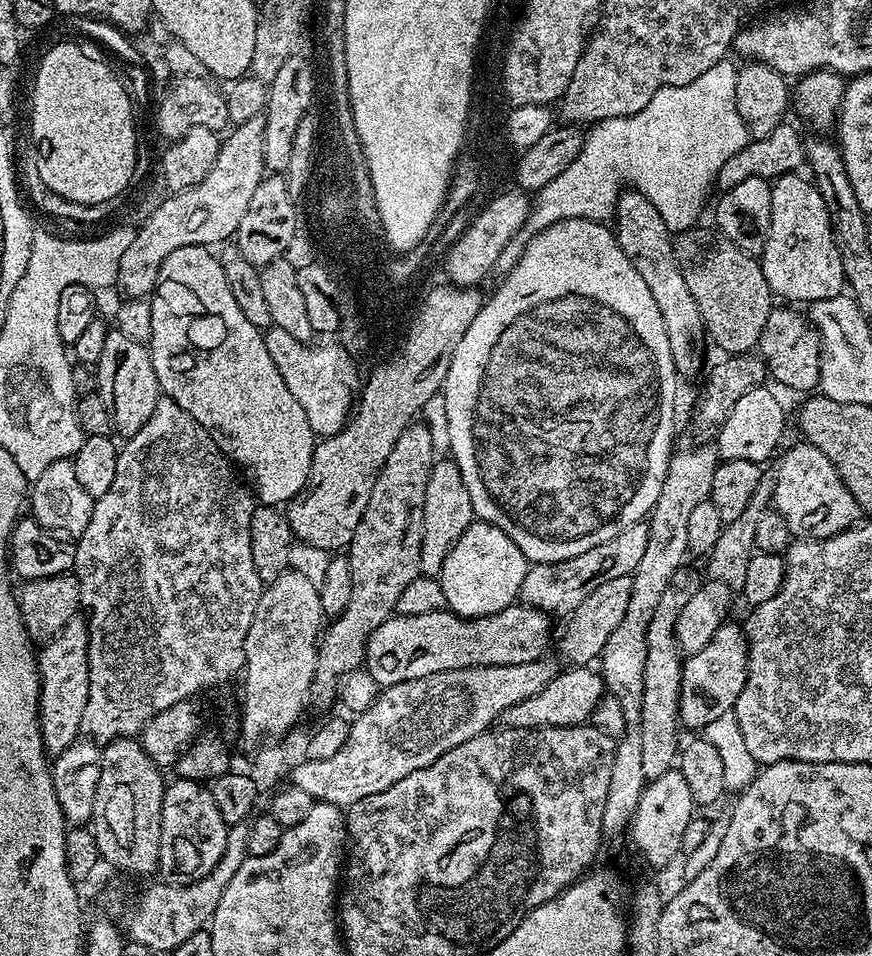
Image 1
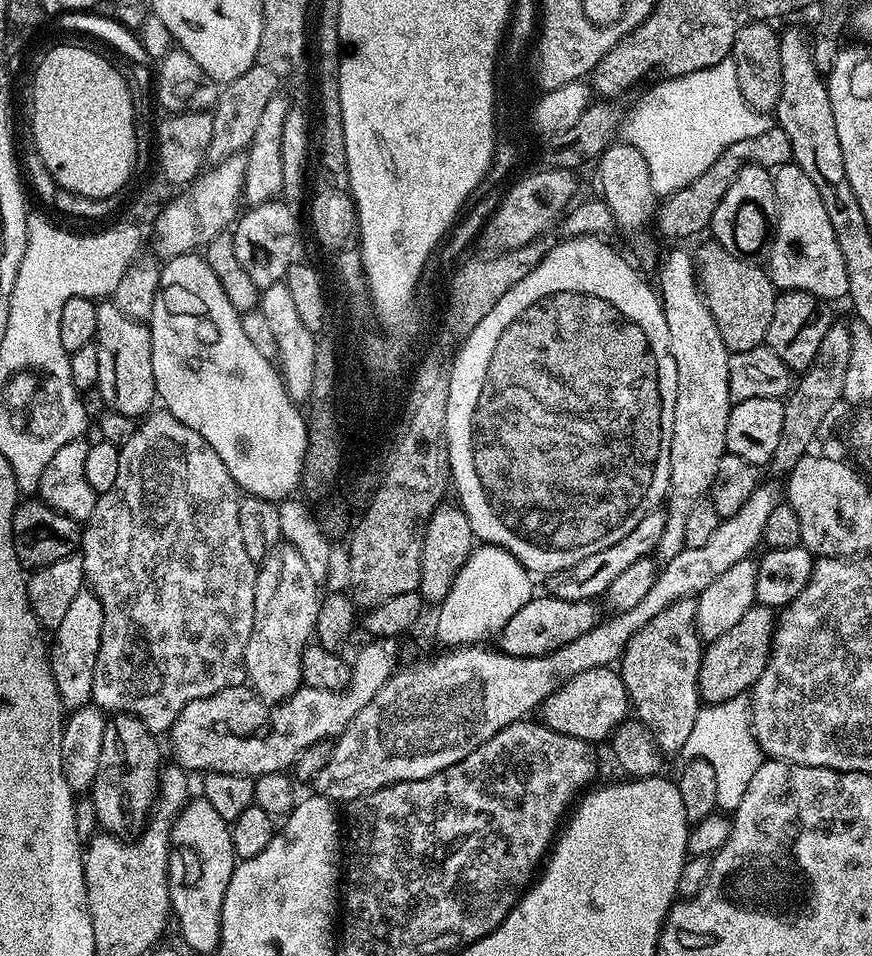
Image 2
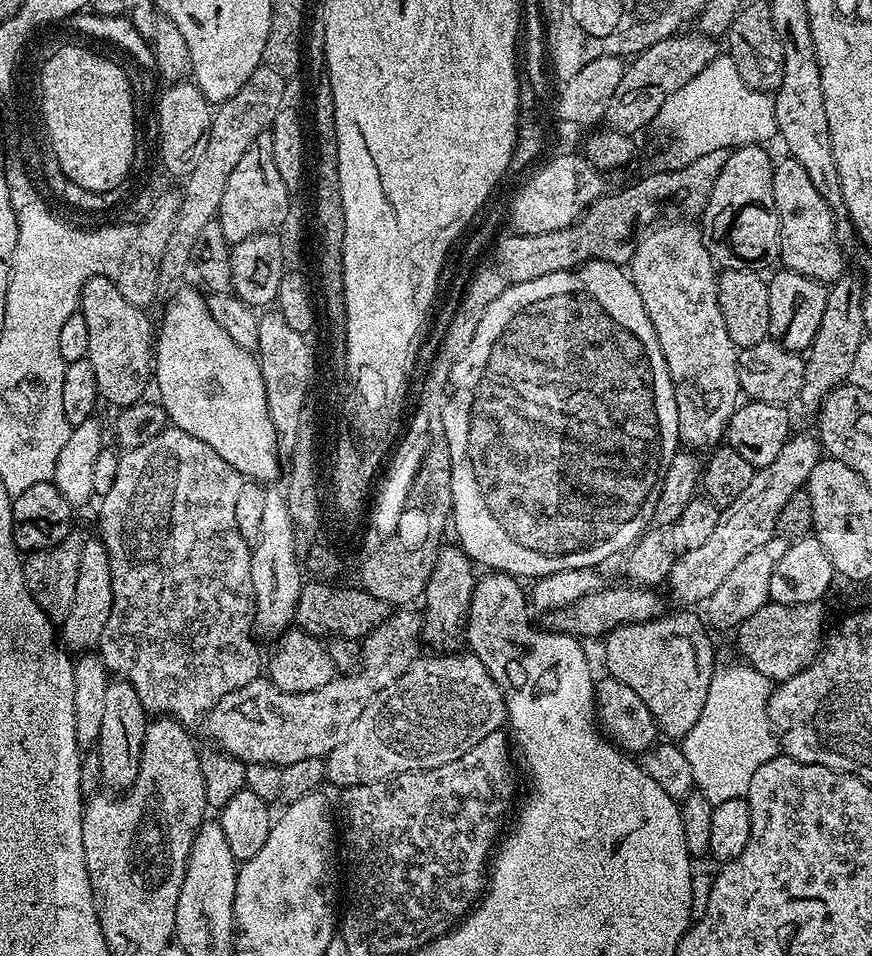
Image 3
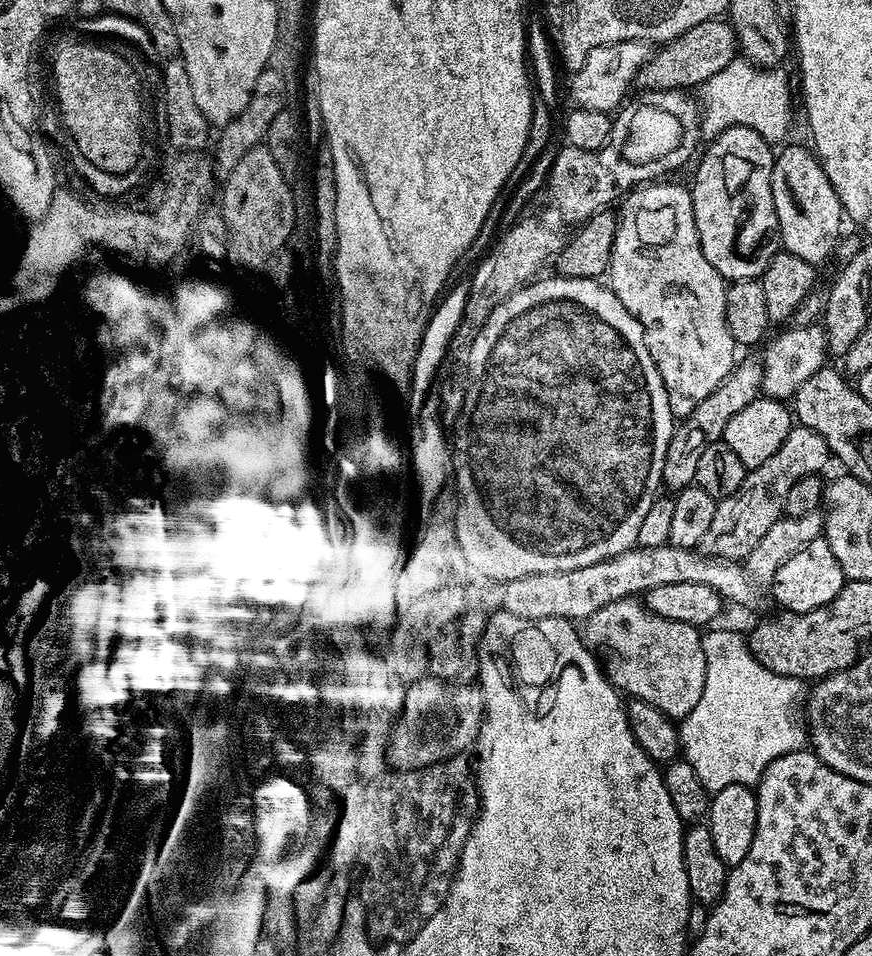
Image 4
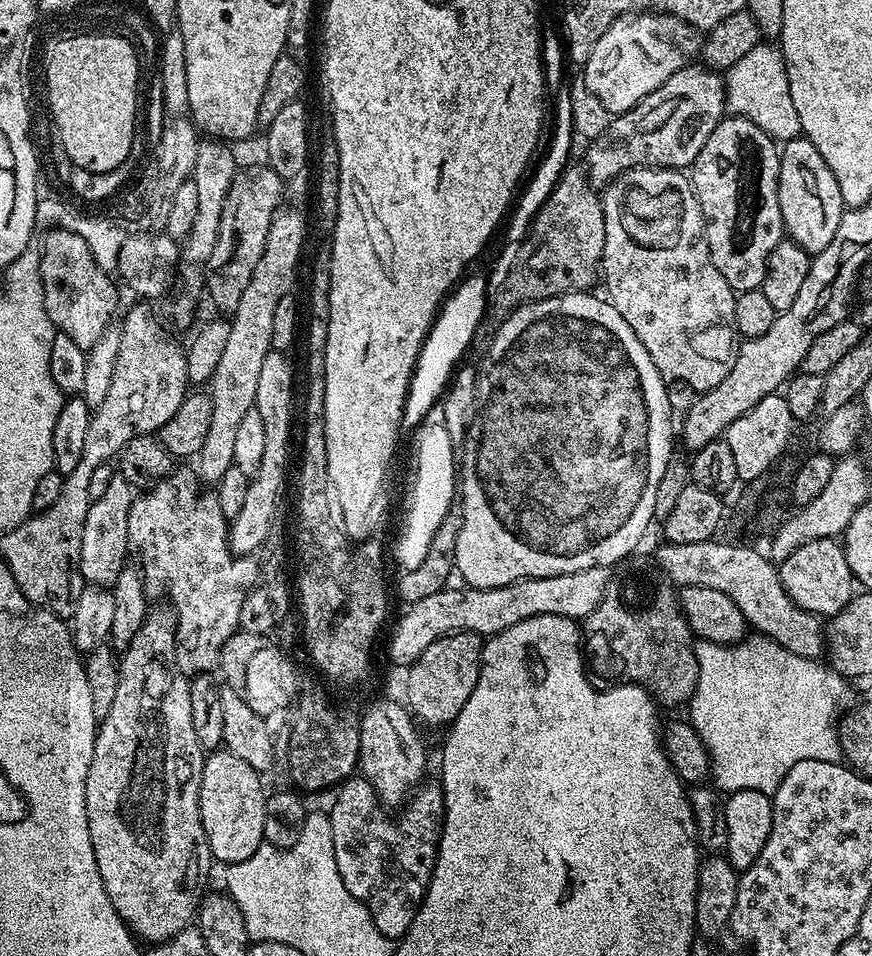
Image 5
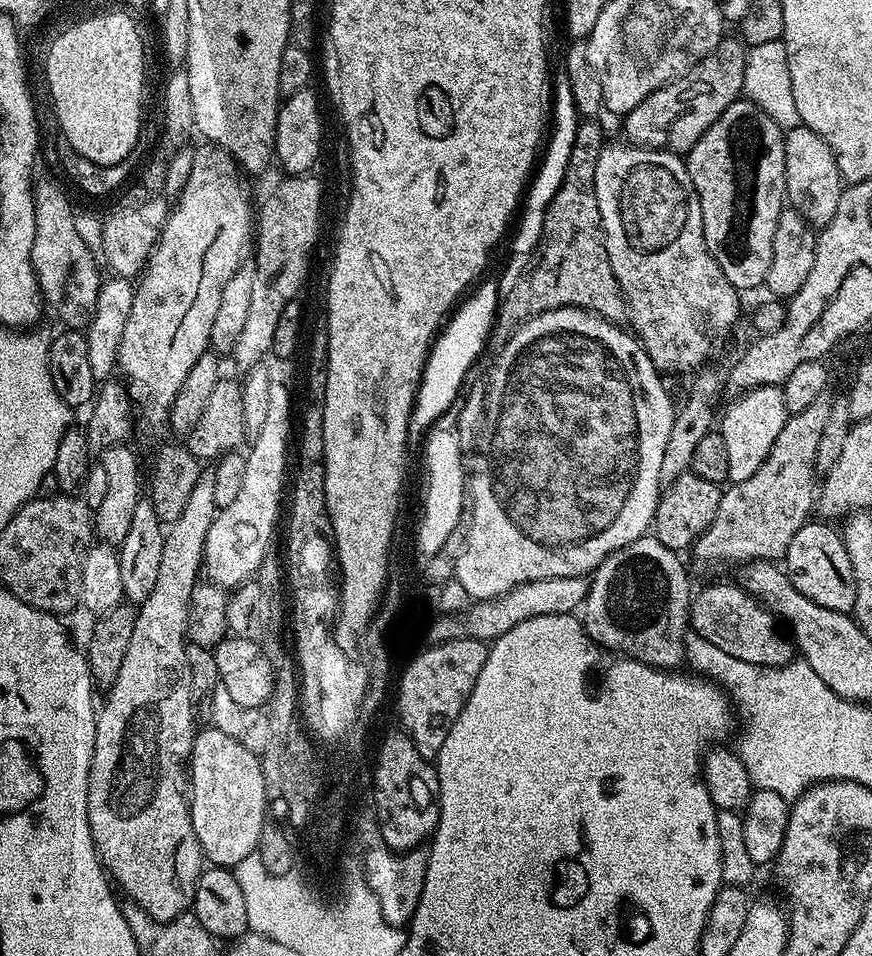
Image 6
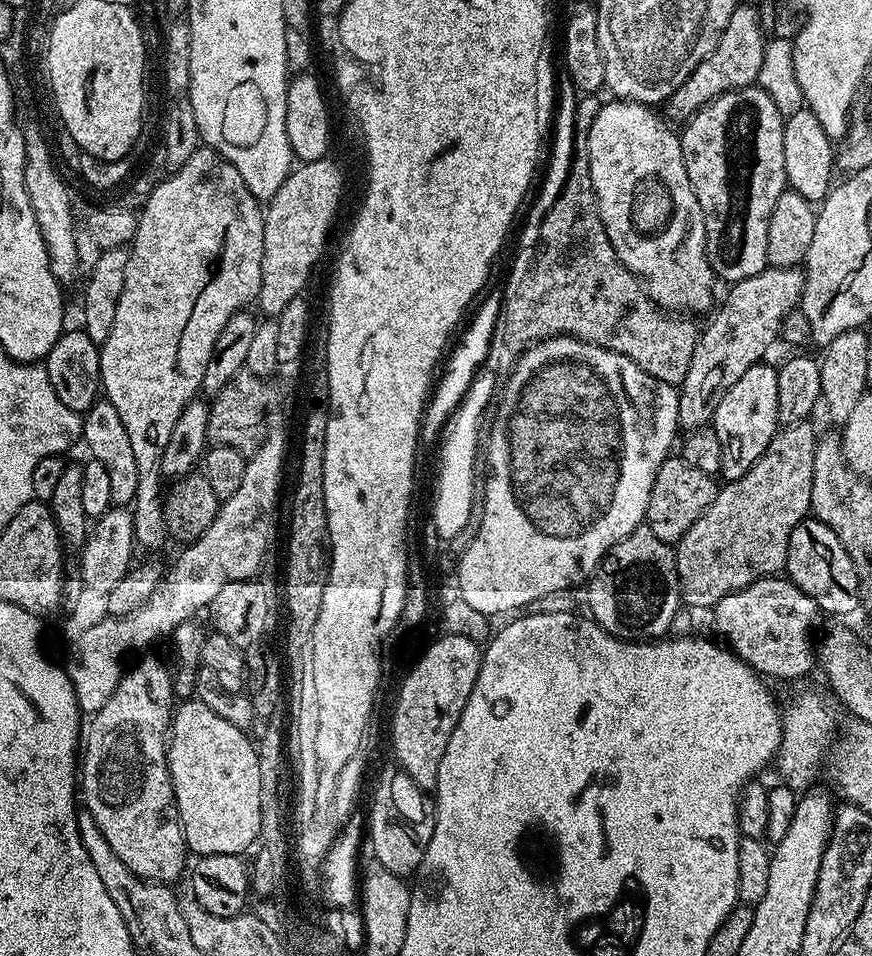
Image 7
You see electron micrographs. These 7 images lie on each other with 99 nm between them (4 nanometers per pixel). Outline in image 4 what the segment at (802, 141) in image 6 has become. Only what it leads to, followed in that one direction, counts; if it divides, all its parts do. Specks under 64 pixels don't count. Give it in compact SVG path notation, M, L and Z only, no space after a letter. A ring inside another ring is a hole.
M785 143L775 153L776 161L772 167L772 193L774 210L778 214L780 242L783 251L798 254L802 262L823 266L831 258L836 239L840 236L840 199L830 178L826 178L826 170L822 170L815 151L792 143Z

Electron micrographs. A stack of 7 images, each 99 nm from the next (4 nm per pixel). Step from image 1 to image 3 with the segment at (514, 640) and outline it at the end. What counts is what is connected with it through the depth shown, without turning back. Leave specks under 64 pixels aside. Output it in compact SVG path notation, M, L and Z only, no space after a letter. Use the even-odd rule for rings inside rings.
M627 586L628 588L601 587L599 592L586 594L586 598L578 598L565 608L543 613L543 627L549 632L564 632L567 636L585 638L584 636L607 637L608 633L623 624L641 624L647 620L655 620L661 615L659 591L643 586Z

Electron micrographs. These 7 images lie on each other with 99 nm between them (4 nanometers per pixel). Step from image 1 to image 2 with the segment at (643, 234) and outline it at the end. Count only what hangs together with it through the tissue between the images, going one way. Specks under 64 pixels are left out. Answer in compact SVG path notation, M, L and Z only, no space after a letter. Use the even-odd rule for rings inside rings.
M612 142L595 161L596 176L600 179L600 192L604 204L612 211L612 223L624 232L636 232L653 223L658 207L658 193L650 182L646 158L633 144Z

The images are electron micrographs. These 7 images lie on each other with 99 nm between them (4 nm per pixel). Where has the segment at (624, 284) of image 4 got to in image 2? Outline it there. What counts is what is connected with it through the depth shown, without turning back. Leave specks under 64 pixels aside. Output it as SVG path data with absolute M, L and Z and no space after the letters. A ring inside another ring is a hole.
M676 246L668 257L661 259L660 284L658 295L664 306L666 326L670 334L670 354L678 370L678 394L674 402L674 430L670 434L670 482L666 497L666 526L662 530L662 538L658 538L654 556L663 562L674 558L684 548L686 538L686 517L690 514L694 502L705 499L712 491L714 473L718 471L718 462L726 454L726 422L732 413L733 399L728 385L728 357L727 346L722 342L722 334L718 334L718 326L710 314L704 301L704 293L696 279L696 266L691 251L683 252L683 247Z

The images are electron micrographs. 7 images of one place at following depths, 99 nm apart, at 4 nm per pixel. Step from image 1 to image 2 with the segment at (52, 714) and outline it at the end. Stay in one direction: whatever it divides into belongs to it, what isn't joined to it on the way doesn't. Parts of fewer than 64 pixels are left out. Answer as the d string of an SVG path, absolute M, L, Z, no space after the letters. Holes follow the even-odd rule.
M82 590L68 608L66 618L50 636L52 673L65 709L89 707L94 686L94 666L98 662L98 646L102 634L102 602L91 590Z

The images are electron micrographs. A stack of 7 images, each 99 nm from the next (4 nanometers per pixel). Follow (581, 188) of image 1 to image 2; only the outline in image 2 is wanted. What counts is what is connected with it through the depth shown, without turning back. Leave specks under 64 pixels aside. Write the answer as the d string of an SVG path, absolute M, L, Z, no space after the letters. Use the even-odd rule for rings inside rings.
M726 59L718 62L709 68L703 68L697 72L691 72L685 76L673 76L671 78L664 78L659 81L661 84L656 84L644 97L640 100L640 105L633 110L632 113L627 113L626 119L622 124L622 136L627 143L633 144L637 150L642 154L642 158L646 158L646 166L650 170L650 182L654 186L654 190L661 197L669 196L672 192L682 190L688 184L694 182L694 178L698 178L698 174L703 174L705 170L710 170L710 166L714 166L716 159L724 153L730 146L734 146L734 142L745 141L752 139L756 135L762 134L763 131L770 126L770 120L765 113L755 112L753 108L748 105L746 98L742 98L742 90L738 90L737 71L735 70L732 59Z

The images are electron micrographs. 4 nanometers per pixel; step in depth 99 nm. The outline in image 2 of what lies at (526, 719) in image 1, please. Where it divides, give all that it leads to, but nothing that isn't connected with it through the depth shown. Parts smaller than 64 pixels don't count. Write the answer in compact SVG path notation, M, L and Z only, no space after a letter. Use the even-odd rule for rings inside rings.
M615 667L582 670L564 681L544 699L538 709L539 719L550 730L589 742L607 741L619 724L630 716L628 691Z

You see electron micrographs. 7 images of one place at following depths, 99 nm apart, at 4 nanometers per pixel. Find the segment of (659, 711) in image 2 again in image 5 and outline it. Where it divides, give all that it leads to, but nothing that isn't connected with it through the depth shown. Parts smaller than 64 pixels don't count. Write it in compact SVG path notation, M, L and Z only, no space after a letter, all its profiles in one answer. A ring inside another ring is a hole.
M663 583L609 587L603 602L582 621L582 644L592 651L594 659L600 660L606 675L639 684L661 705L684 706L695 693L699 666L692 631L677 611L677 589Z

